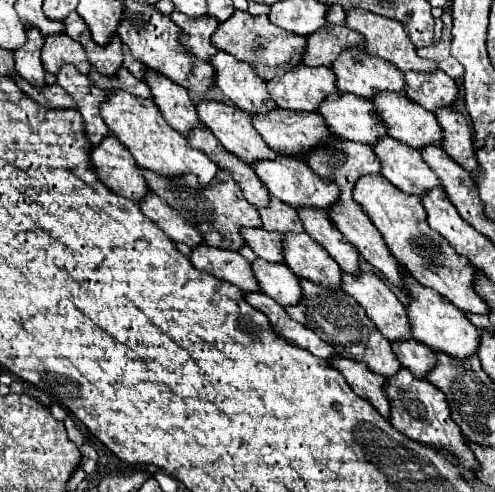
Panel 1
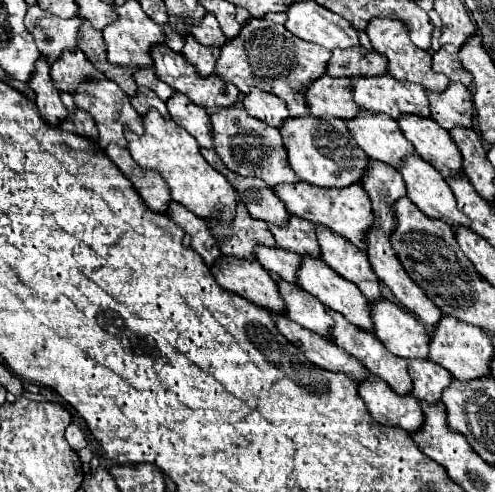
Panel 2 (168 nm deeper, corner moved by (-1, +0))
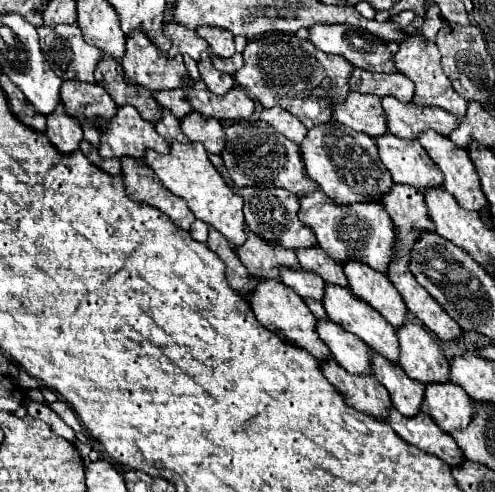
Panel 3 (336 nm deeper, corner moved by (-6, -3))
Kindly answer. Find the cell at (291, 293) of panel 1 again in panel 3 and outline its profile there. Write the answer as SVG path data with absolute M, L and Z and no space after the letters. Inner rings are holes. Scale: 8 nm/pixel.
M318 320L318 334L332 350L332 358L350 374L372 374L370 348L330 320Z

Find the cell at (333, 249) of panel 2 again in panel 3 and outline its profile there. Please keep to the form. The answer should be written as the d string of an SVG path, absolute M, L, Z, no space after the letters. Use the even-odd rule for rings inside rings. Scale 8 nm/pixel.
M348 262L342 268L350 282L350 290L354 292L358 300L378 310L394 328L400 328L406 324L408 308L400 292L394 288L394 284L384 274L360 262Z

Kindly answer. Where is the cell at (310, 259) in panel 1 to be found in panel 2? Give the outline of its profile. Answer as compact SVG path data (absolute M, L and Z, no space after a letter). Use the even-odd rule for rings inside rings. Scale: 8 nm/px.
M303 255L301 257L301 267L299 267L299 275L297 275L297 285L305 291L309 291L311 295L315 295L323 305L339 311L341 315L345 315L345 319L349 319L351 323L355 323L361 329L371 331L371 317L369 317L369 301L365 299L365 295L359 291L359 287L355 287L351 281L343 279L339 273L335 273L323 259L315 259L313 255Z

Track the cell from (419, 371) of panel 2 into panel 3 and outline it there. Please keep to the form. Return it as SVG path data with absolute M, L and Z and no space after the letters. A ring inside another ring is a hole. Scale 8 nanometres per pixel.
M452 382L428 384L422 412L428 414L444 432L452 432L468 426L474 414L474 402Z

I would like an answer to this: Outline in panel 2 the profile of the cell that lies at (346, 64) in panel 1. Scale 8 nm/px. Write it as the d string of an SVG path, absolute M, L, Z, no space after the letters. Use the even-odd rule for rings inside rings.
M391 75L351 77L353 99L359 107L397 119L403 113L429 115L427 93L417 83L399 81Z

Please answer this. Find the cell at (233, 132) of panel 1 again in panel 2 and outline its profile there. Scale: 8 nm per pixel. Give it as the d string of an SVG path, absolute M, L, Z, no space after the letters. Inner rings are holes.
M227 107L211 115L213 125L213 147L223 159L223 163L243 175L243 177L259 177L267 185L279 185L279 183L295 183L299 177L291 171L291 165L287 163L287 151L281 141L279 129L263 123L261 119L255 119L247 115L243 109Z

